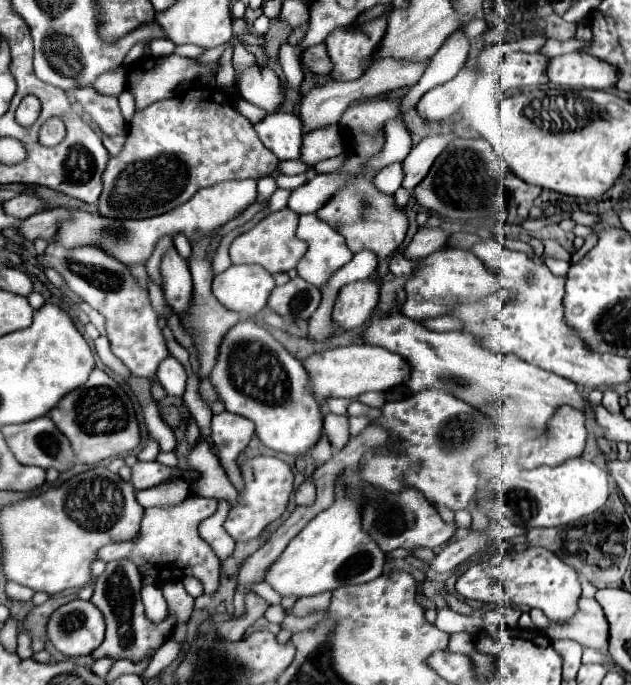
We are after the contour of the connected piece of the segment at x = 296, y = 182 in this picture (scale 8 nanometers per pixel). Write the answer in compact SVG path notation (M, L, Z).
M277 176L275 182L277 182L277 188L293 190L293 188L305 184L305 182L307 182L307 176Z

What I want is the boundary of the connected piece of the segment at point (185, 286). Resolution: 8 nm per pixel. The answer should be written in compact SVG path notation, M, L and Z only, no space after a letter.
M175 248L167 250L161 258L161 286L167 304L181 316L191 302L191 274L187 260L179 256Z

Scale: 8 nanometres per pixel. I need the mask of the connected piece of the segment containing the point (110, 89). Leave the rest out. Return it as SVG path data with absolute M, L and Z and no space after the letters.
M119 66L115 70L103 72L101 76L97 76L97 80L91 84L91 88L95 88L99 94L109 94L109 96L119 96L119 92L123 92L123 82L125 82L125 70Z

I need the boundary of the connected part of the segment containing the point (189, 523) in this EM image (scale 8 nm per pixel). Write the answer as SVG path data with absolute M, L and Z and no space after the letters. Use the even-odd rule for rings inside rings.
M189 494L183 502L175 506L157 506L157 508L147 508L143 522L141 522L141 536L137 542L115 542L105 548L101 548L99 558L103 562L119 560L119 558L131 558L139 566L143 582L165 582L177 576L195 576L203 582L205 592L215 592L219 586L219 568L221 562L213 548L199 536L197 526L215 514L217 510L217 500L213 498L201 498L197 494Z

